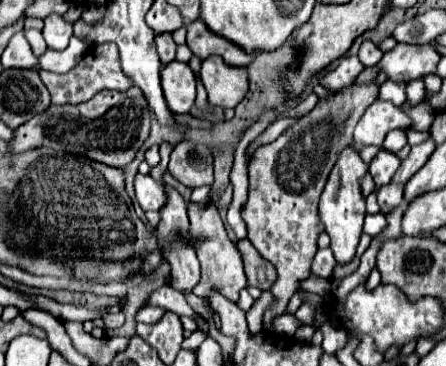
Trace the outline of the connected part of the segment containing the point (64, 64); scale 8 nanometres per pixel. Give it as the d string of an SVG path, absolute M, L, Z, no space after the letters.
M75 34L71 36L71 42L65 50L47 50L41 58L39 64L41 68L49 70L49 72L57 72L57 74L65 74L71 68L75 68L79 64L79 60L85 56L85 52L89 50L89 46L85 44L83 38L77 38Z

